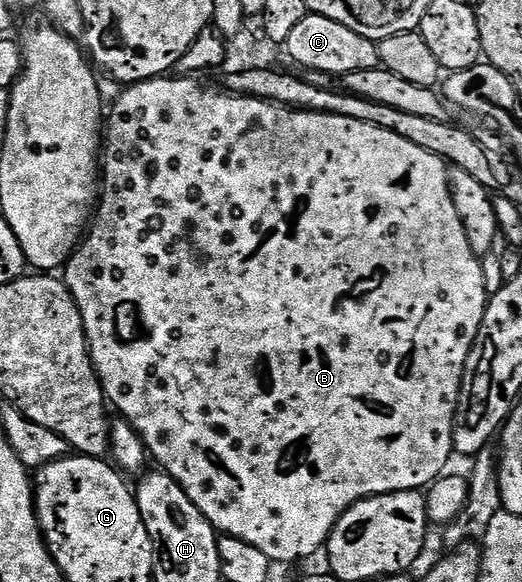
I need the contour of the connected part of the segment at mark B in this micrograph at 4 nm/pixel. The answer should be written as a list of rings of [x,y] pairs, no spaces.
[[[197,77],[142,79],[139,83],[126,86],[122,90],[125,92],[114,101],[113,108],[110,111],[108,108],[107,122],[103,127],[103,190],[87,234],[63,268],[63,278],[75,297],[75,305],[79,305],[83,329],[89,342],[89,355],[93,358],[93,367],[97,370],[102,389],[105,390],[105,398],[112,406],[113,403],[117,406],[117,411],[121,414],[118,416],[137,430],[152,462],[184,489],[199,513],[203,513],[203,517],[207,517],[209,524],[221,535],[230,535],[239,541],[247,541],[247,545],[255,545],[255,549],[267,553],[274,564],[297,563],[300,559],[311,558],[320,547],[322,550],[328,544],[334,525],[347,509],[351,509],[351,505],[370,499],[373,495],[421,491],[442,477],[449,458],[454,458],[455,455],[453,422],[461,396],[461,382],[467,357],[481,328],[487,302],[483,269],[479,256],[471,249],[471,245],[467,245],[463,221],[459,221],[459,213],[455,213],[455,201],[451,201],[449,167],[438,155],[427,153],[427,149],[419,149],[419,145],[411,145],[411,141],[399,137],[399,133],[391,133],[391,129],[383,129],[367,121],[355,121],[351,117],[326,115],[323,112],[294,110],[251,96],[230,93],[220,95],[215,88],[204,87],[201,81]]]

